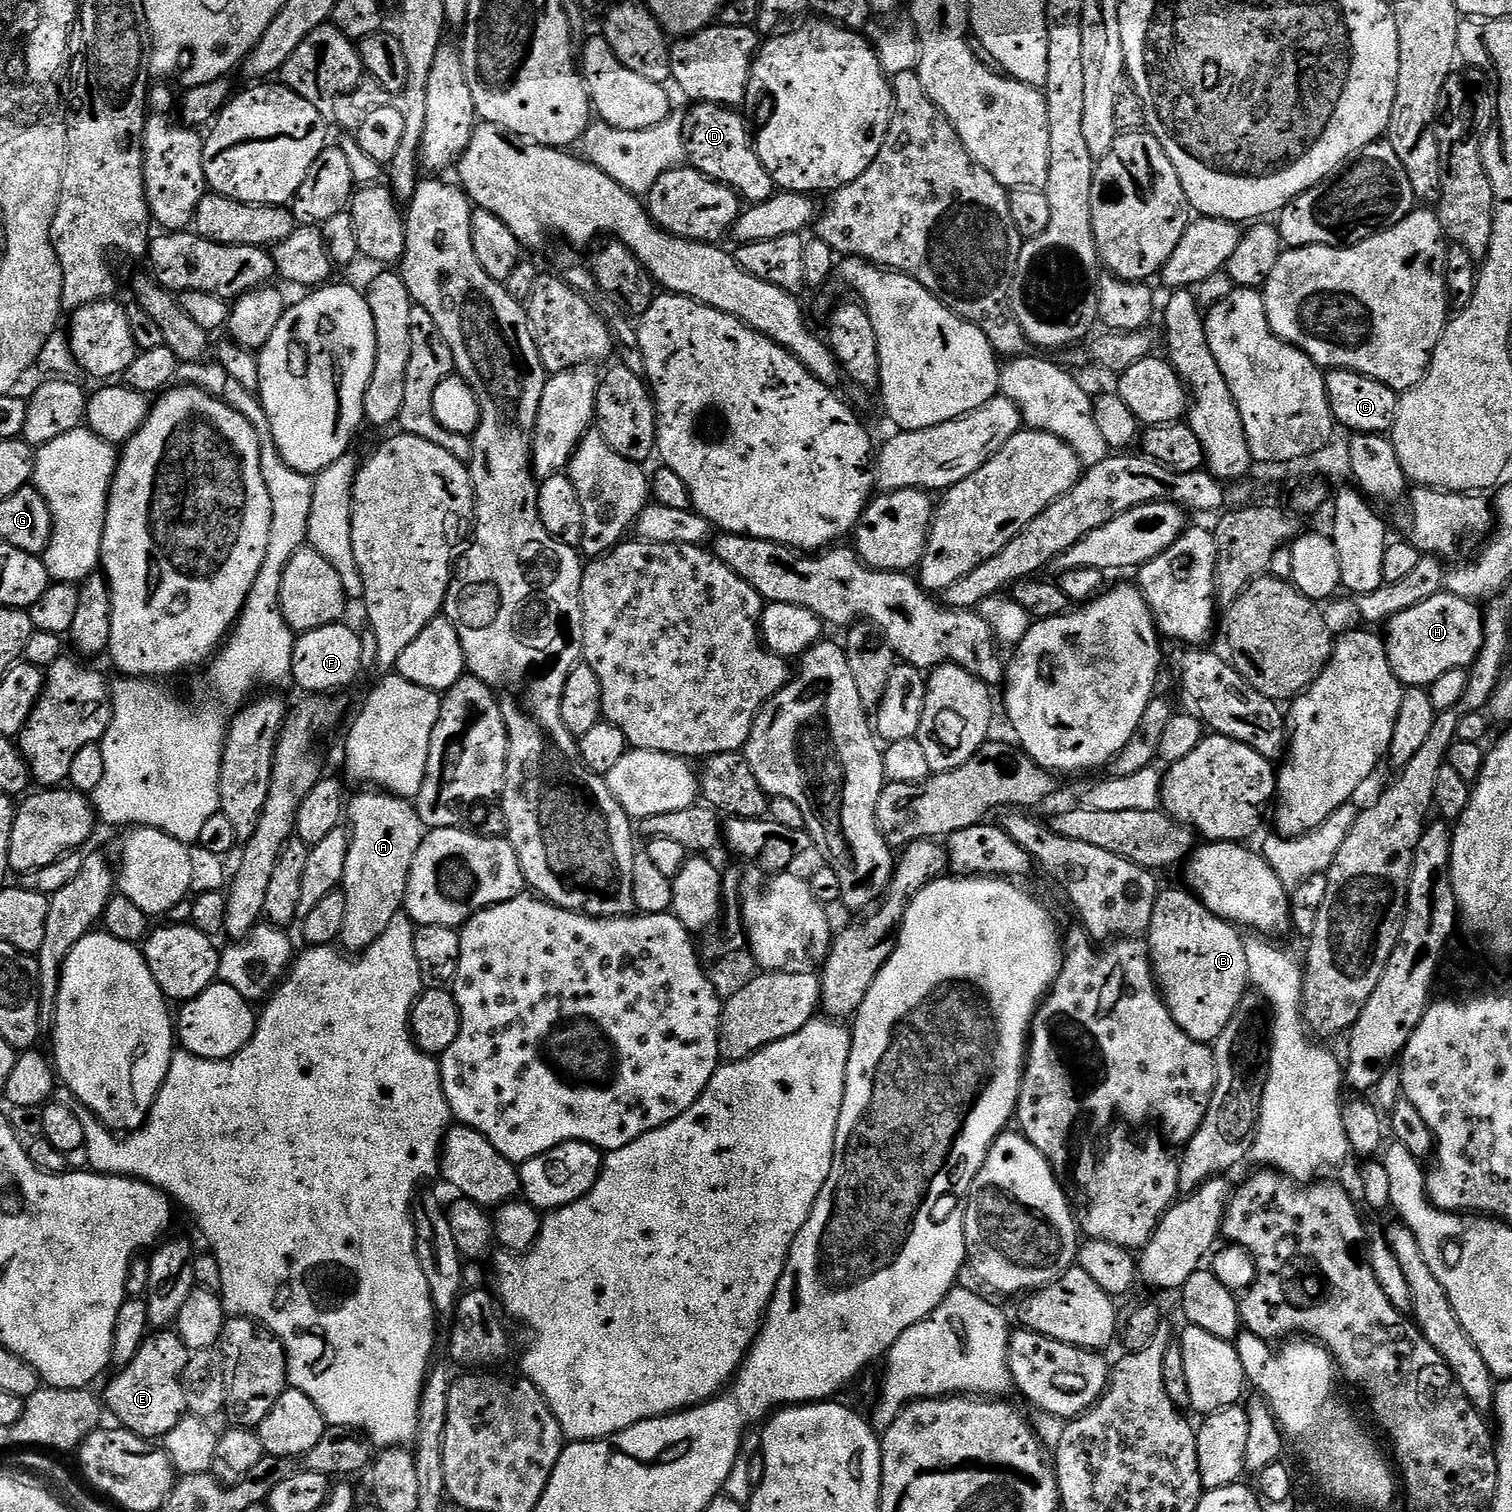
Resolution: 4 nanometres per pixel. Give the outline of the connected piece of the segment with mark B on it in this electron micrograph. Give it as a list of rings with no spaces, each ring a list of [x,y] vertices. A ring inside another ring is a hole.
[[[1168,888],[1165,892],[1163,889],[1157,895],[1154,918],[1146,933],[1148,955],[1152,957],[1152,971],[1163,995],[1164,1005],[1170,1010],[1174,1022],[1178,1022],[1178,1026],[1182,1026],[1190,1038],[1214,1042],[1222,1030],[1226,1030],[1230,1018],[1238,1010],[1238,1002],[1242,1002],[1250,988],[1245,937],[1229,921],[1215,916],[1191,891],[1181,888]]]

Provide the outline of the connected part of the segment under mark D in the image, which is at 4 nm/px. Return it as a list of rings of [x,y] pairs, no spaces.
[[[718,104],[691,105],[684,117],[684,155],[687,163],[696,168],[706,178],[733,188],[741,201],[749,205],[765,204],[774,195],[774,185],[762,158],[758,158],[753,133],[748,133],[739,111]]]

